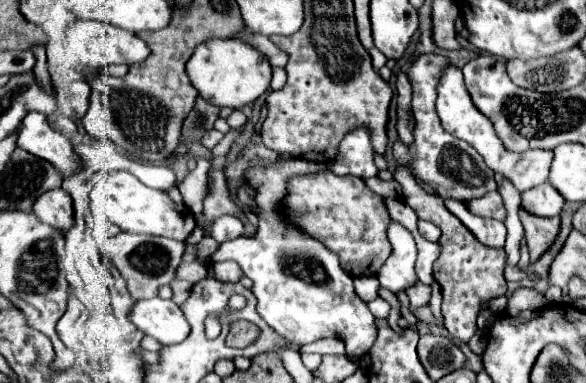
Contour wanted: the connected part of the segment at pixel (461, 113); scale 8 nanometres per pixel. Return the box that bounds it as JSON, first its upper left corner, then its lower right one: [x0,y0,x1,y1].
[436,66,554,192]

